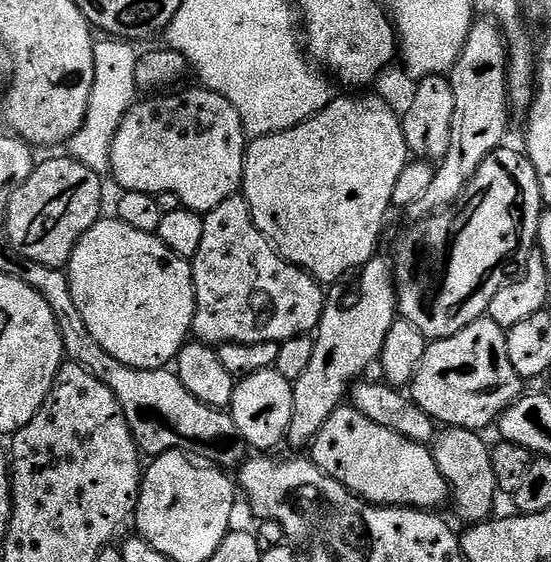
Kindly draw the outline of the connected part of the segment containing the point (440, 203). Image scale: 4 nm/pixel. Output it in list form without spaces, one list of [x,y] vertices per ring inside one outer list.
[[[491,19],[476,20],[471,26],[469,39],[465,39],[465,47],[449,74],[453,87],[453,132],[449,134],[449,151],[445,159],[438,162],[433,184],[424,197],[417,199],[414,212],[431,215],[454,206],[466,194],[468,183],[477,175],[477,167],[506,142],[503,140],[507,137],[513,109],[507,87],[509,41],[507,45],[502,32],[504,30]]]

